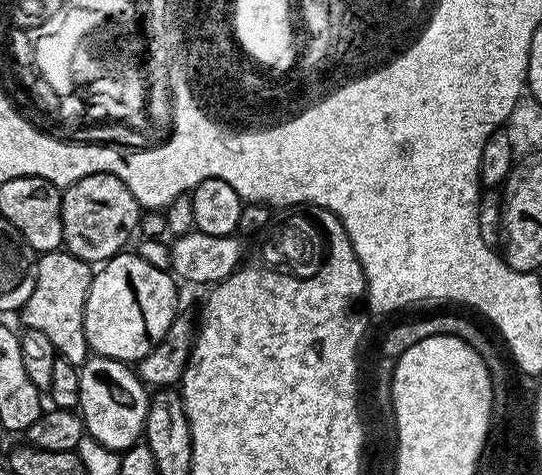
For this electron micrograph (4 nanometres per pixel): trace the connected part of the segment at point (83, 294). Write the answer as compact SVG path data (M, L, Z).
M63 248L40 253L35 264L33 296L29 296L21 311L22 325L29 330L45 332L53 343L56 355L77 367L89 357L85 336L85 300L89 296L92 277L92 263Z

